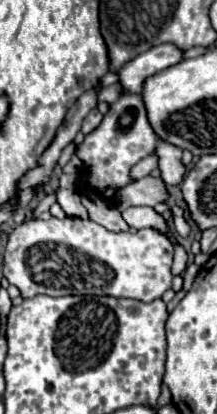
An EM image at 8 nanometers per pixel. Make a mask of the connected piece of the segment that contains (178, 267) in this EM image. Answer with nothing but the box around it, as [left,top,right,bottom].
[173,243,187,275]

